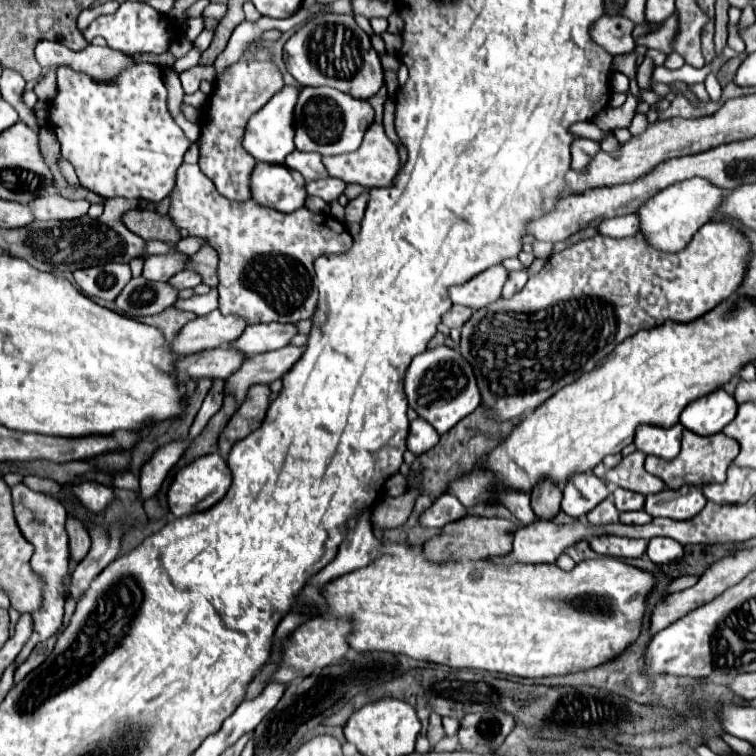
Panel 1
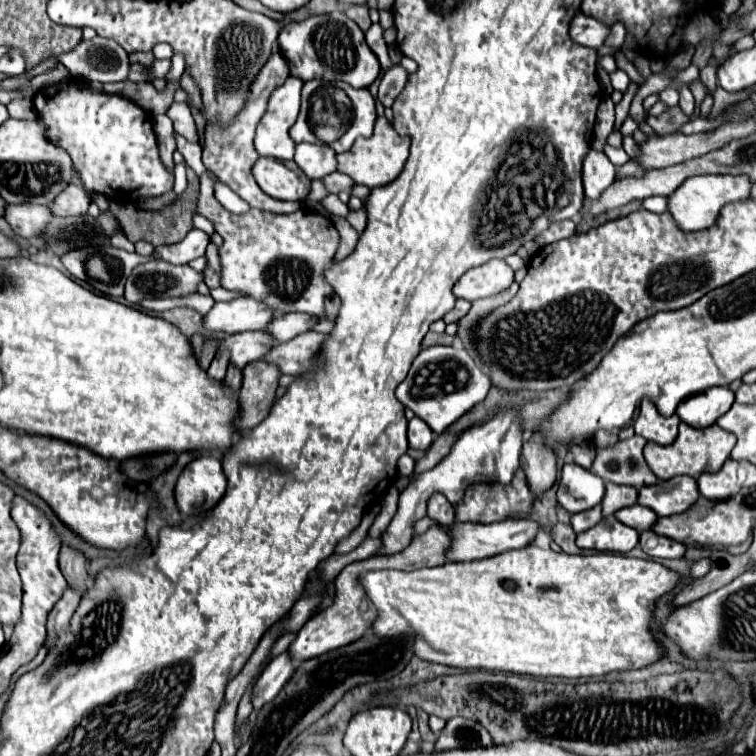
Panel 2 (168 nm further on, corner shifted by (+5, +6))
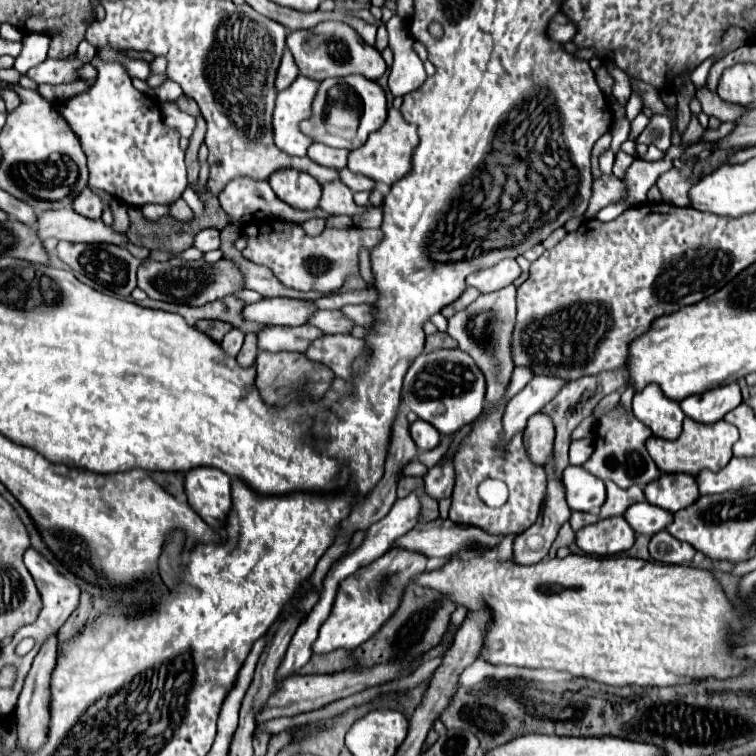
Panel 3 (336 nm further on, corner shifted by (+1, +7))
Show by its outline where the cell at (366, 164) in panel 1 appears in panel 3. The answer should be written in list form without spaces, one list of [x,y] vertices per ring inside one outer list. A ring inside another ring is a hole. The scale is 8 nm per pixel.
[[[396,108],[388,110],[388,118],[378,132],[372,132],[364,146],[352,150],[348,156],[348,168],[352,172],[364,174],[376,182],[392,186],[396,180],[404,178],[412,168],[412,150],[418,146],[418,134],[412,124],[408,124]]]

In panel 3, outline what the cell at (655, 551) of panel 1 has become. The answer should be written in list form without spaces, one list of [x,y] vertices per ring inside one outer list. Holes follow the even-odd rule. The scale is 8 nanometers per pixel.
[[[666,530],[654,534],[650,540],[650,556],[656,562],[682,566],[682,564],[688,564],[694,558],[694,554],[696,554],[696,550],[690,544],[676,540]]]

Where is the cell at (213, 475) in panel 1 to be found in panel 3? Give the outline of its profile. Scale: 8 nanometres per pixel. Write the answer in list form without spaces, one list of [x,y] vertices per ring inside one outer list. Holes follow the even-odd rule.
[[[194,468],[186,472],[186,496],[192,510],[214,530],[224,530],[232,508],[232,480],[218,468]]]

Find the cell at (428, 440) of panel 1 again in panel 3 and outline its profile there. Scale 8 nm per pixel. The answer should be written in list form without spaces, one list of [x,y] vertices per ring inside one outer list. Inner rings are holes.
[[[416,420],[410,426],[410,434],[420,452],[432,450],[440,444],[440,432],[434,432],[434,428],[430,428],[430,424],[426,424],[424,420]]]

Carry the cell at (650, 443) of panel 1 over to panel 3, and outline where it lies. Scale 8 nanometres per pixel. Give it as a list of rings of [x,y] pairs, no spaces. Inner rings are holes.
[[[648,384],[634,394],[632,400],[634,416],[644,422],[654,436],[674,440],[682,432],[684,412],[678,402],[664,396],[658,384]]]

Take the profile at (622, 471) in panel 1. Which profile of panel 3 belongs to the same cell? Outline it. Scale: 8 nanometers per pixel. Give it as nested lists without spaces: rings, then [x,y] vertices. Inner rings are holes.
[[[616,404],[614,410],[606,412],[598,420],[596,446],[594,446],[590,460],[586,460],[584,468],[590,474],[598,476],[600,480],[612,480],[620,488],[630,488],[634,484],[644,488],[648,482],[652,482],[660,476],[660,470],[656,468],[654,460],[650,458],[650,454],[646,452],[646,446],[644,446],[648,436],[652,436],[650,428],[646,428],[632,412],[624,410],[622,404]]]

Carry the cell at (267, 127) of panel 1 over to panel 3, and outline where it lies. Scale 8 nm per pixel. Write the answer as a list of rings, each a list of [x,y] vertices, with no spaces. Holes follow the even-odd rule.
[[[298,76],[294,84],[290,84],[290,88],[278,92],[274,108],[274,142],[280,150],[284,150],[290,156],[306,156],[308,146],[314,142],[300,130],[300,122],[312,116],[312,100],[318,92],[318,84],[320,84],[318,80],[308,80],[306,76]]]

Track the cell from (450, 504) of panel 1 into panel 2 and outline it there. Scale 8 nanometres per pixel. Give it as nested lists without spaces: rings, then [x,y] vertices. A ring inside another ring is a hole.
[[[434,493],[428,501],[428,517],[448,527],[456,521],[456,511],[454,505],[442,493]]]

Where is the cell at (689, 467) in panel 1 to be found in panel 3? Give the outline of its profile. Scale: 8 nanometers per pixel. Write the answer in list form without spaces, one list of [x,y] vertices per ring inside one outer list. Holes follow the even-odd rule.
[[[684,418],[684,430],[676,440],[650,436],[646,440],[646,448],[662,472],[686,472],[696,476],[704,468],[712,472],[722,470],[732,456],[732,444],[736,440],[738,440],[738,428],[728,424],[726,420],[720,420],[716,424],[700,424],[694,422],[692,418]]]

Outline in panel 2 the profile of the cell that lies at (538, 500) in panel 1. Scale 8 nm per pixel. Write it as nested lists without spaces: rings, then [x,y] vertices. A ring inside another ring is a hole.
[[[538,433],[524,441],[520,465],[534,497],[544,495],[556,483],[556,455],[542,445],[542,437]]]

